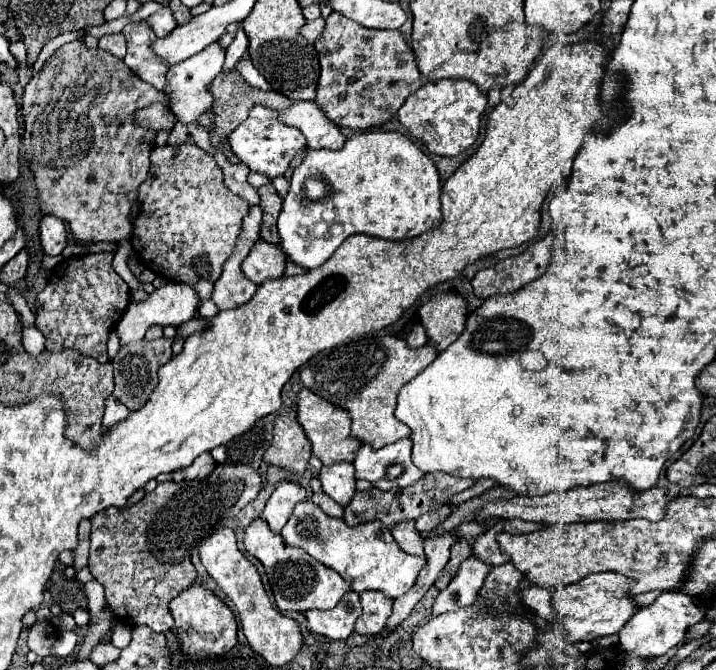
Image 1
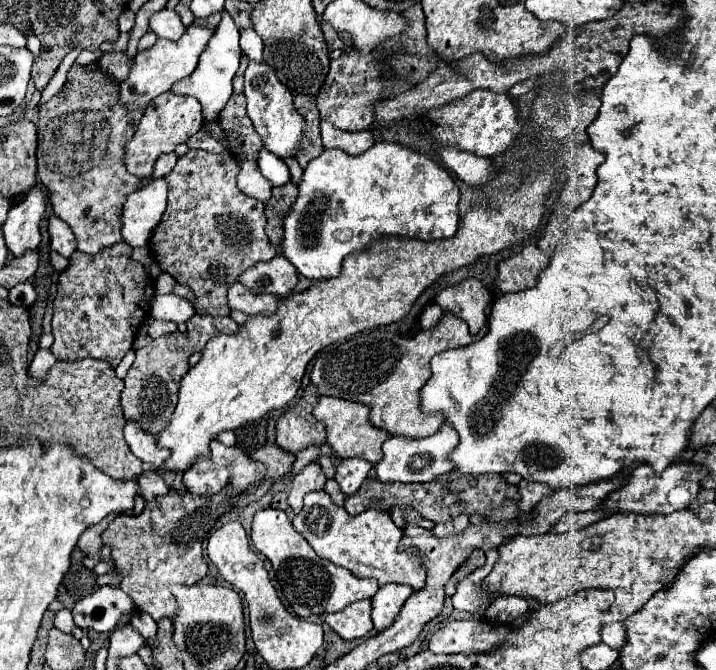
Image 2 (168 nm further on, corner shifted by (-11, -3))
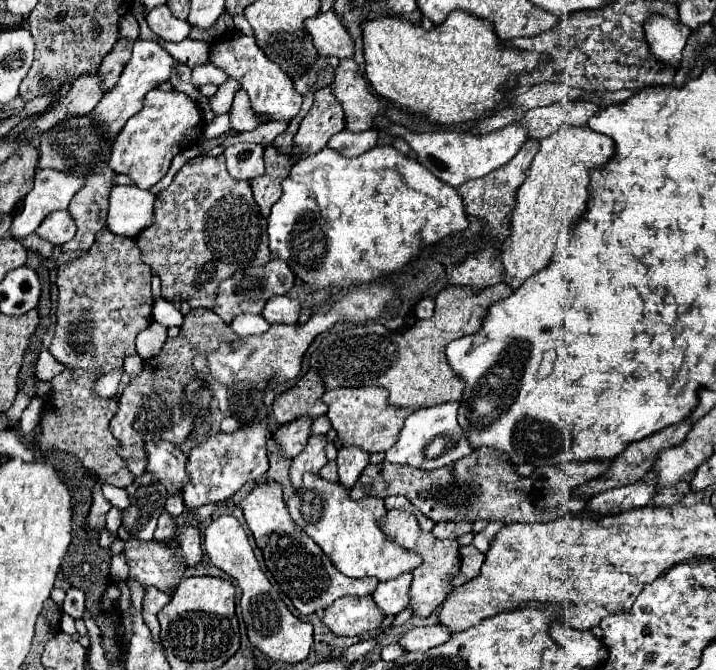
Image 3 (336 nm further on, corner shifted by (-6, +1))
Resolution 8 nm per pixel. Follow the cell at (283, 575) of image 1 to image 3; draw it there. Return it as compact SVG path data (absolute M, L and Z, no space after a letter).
M277 483L257 485L247 495L247 499L241 501L241 507L243 507L247 527L251 529L255 543L263 551L267 569L271 571L271 575L275 577L283 593L293 601L295 609L301 615L311 615L311 613L321 613L339 597L371 595L379 581L375 577L355 579L339 573L329 561L329 557L315 545L315 541L291 521L281 493L283 491Z

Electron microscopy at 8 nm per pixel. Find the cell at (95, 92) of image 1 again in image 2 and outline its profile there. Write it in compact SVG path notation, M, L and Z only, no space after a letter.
M72 67L68 71L70 91L68 95L58 93L48 103L40 107L40 127L38 127L38 179L48 187L50 201L54 213L64 219L78 241L78 251L86 255L94 255L100 249L114 245L122 239L120 233L120 209L128 197L128 193L138 189L140 179L130 175L124 167L124 145L132 139L136 125L142 117L142 111L128 111L118 103L120 87L108 75L104 75L98 67Z

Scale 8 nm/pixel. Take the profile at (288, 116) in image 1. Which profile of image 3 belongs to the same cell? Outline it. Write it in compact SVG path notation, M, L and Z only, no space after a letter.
M343 129L343 131L335 133L327 145L345 157L359 157L377 145L377 131L369 129L369 131L361 131L361 133L351 133L351 131Z

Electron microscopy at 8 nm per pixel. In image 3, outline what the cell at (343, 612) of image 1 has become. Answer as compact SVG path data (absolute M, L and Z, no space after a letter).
M369 595L341 597L323 611L323 623L335 635L343 635L343 637L375 631L381 625L383 617L385 615L379 613L375 601Z

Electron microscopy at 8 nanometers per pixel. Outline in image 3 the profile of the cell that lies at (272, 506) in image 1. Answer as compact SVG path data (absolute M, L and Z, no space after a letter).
M311 437L307 447L291 461L291 469L289 469L289 477L291 477L291 485L295 491L299 491L301 487L301 477L303 473L319 473L319 469L327 463L325 459L325 437Z

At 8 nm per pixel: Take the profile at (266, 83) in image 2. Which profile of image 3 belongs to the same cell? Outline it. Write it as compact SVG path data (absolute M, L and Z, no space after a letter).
M229 33L225 35L213 49L211 49L211 61L221 67L229 77L237 79L243 89L247 91L251 99L251 109L267 117L269 121L285 121L289 123L301 109L301 95L295 91L293 81L279 69L277 63L269 61L265 53L257 47L255 37L247 37L243 33Z

